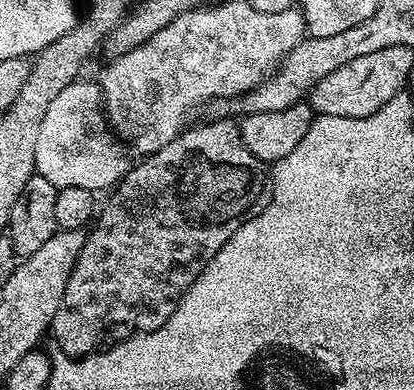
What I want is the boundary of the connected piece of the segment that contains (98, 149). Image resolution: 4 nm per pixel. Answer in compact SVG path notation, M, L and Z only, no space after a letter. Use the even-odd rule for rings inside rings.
M78 81L67 85L67 89L51 101L47 113L43 113L39 141L35 141L36 174L47 177L47 181L59 189L78 187L94 193L108 192L129 171L128 154L126 144L117 138L105 117L101 88L96 82Z

